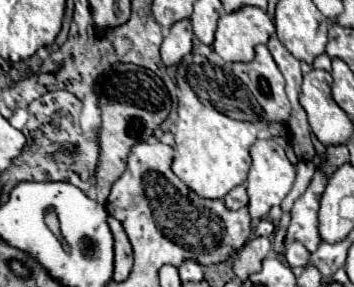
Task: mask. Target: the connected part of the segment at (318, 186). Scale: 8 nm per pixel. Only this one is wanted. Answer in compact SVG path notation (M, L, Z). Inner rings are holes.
M317 167L313 181L309 183L307 191L295 201L291 209L291 223L287 227L285 241L299 241L307 251L315 251L321 243L319 231L317 231L317 209L319 201L317 197L323 193L327 183L327 177Z

